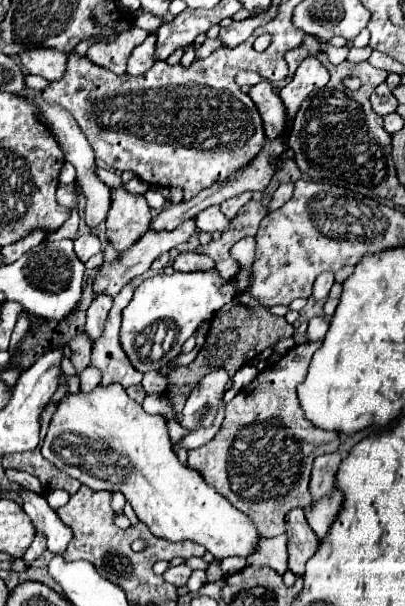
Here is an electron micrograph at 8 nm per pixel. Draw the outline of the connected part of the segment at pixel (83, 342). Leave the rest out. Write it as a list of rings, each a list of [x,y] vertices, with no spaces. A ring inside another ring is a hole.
[[[83,332],[75,338],[69,340],[69,350],[71,350],[71,362],[81,372],[89,362],[91,362],[91,350],[93,350],[93,340]]]

